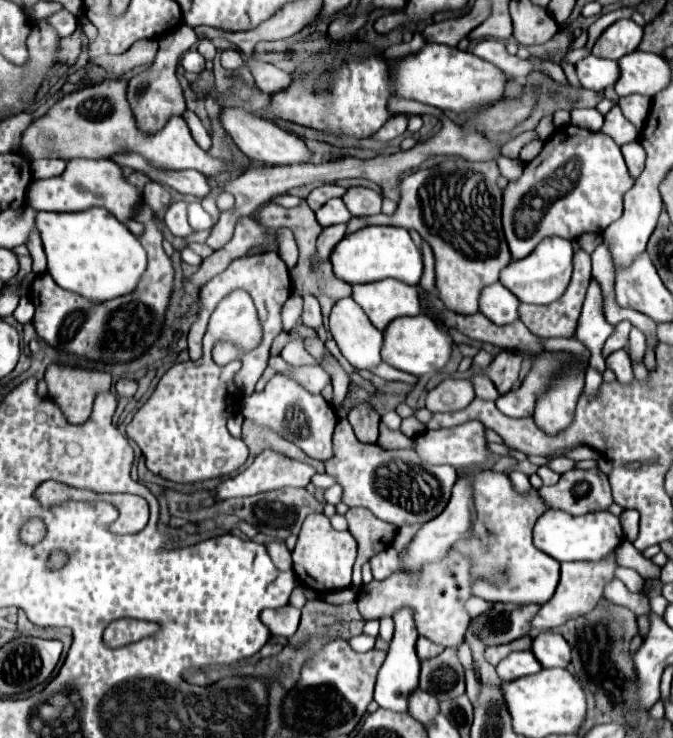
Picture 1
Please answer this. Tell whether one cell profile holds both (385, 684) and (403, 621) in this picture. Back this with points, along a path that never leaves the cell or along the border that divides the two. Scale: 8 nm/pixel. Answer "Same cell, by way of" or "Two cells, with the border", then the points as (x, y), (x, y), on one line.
Same cell, by way of (400, 652)

